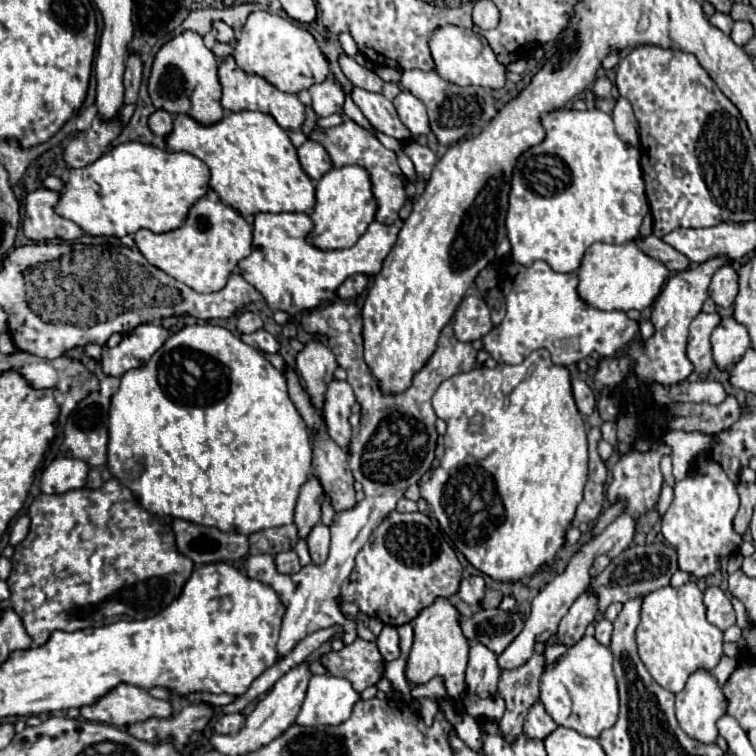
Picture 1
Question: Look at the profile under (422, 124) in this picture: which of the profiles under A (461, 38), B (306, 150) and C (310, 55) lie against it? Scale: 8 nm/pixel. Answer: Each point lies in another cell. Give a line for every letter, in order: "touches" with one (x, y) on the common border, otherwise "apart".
A: apart
B: apart
C: apart

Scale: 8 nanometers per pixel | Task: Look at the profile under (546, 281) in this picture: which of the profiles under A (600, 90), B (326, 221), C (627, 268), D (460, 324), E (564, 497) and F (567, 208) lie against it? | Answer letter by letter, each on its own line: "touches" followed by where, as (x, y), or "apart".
A: apart
B: apart
C: touches (592, 305)
D: touches (486, 333)
E: touches (533, 351)
F: touches (545, 263)

